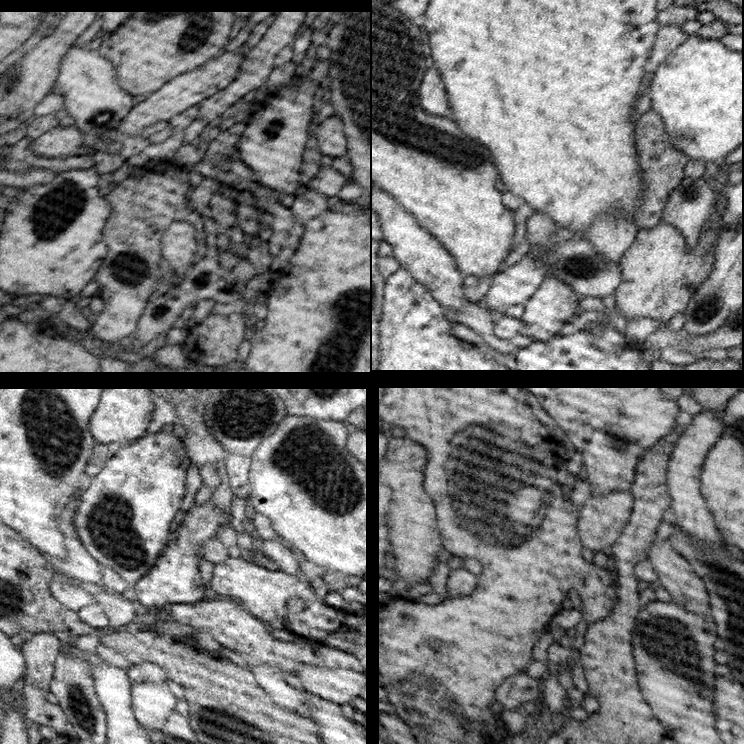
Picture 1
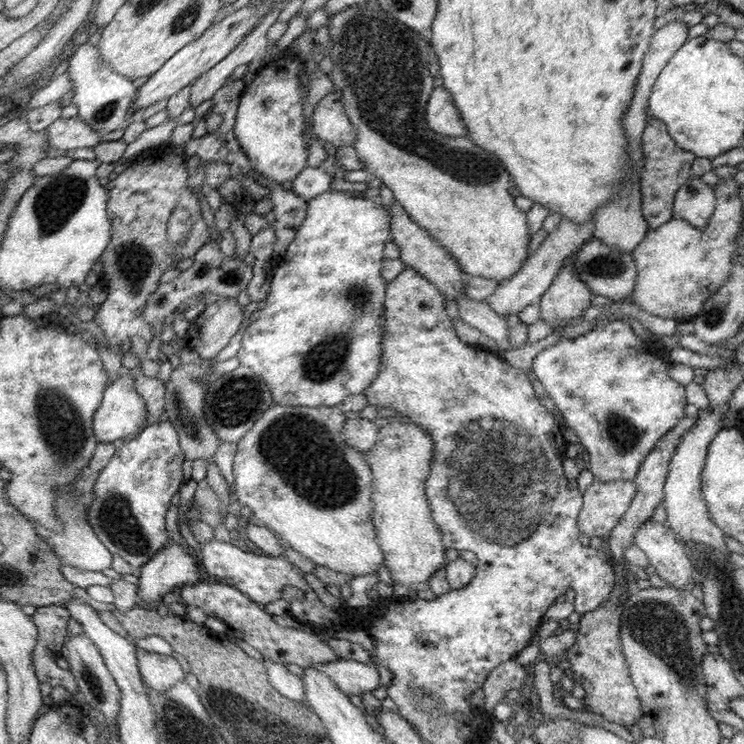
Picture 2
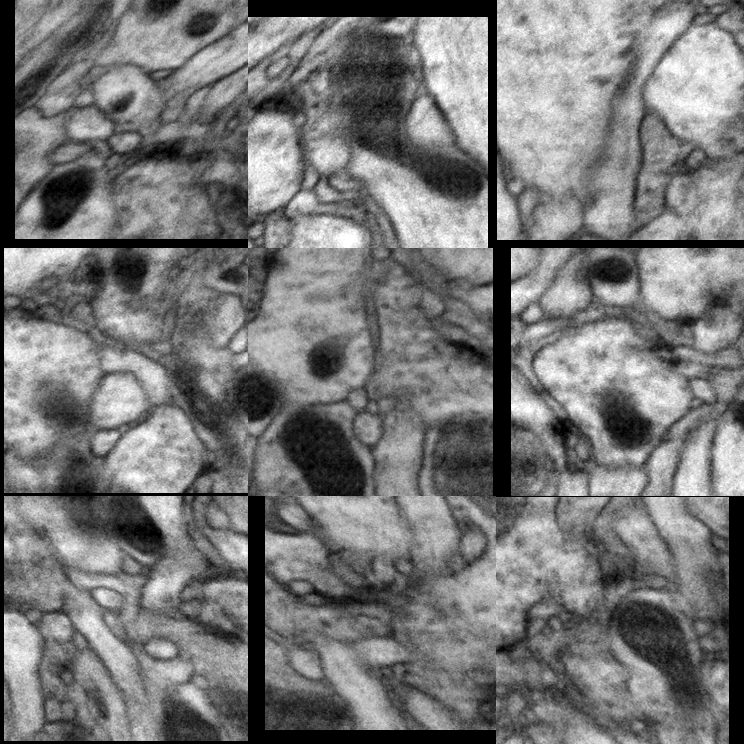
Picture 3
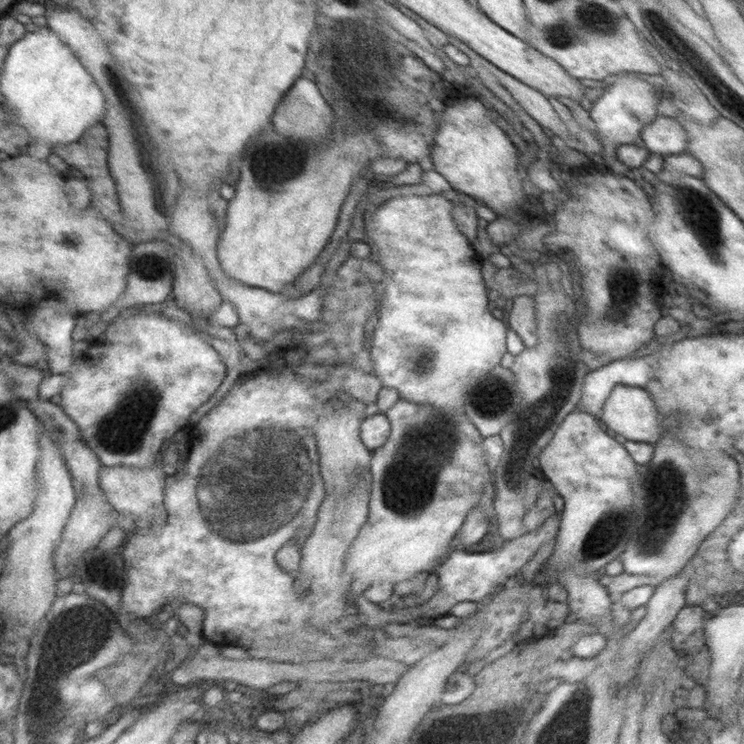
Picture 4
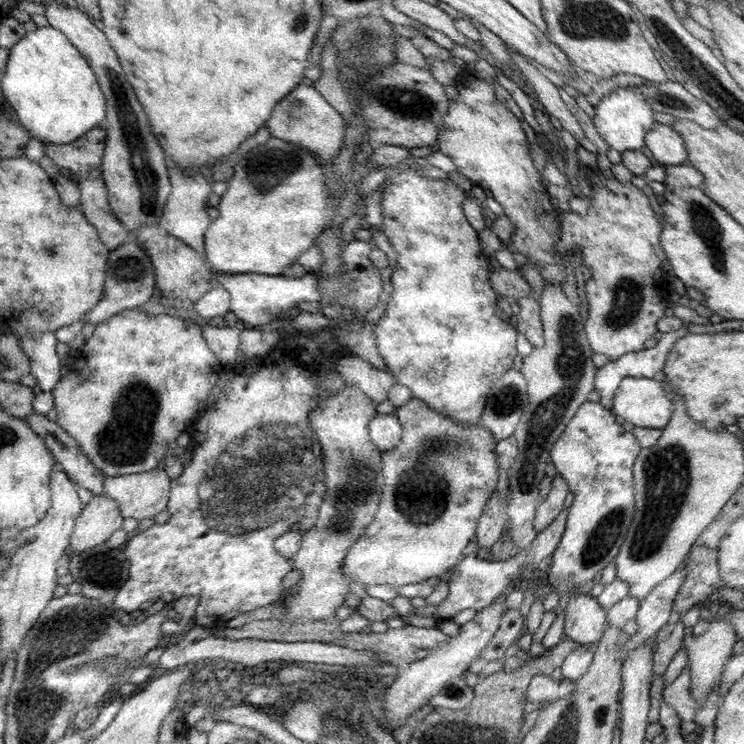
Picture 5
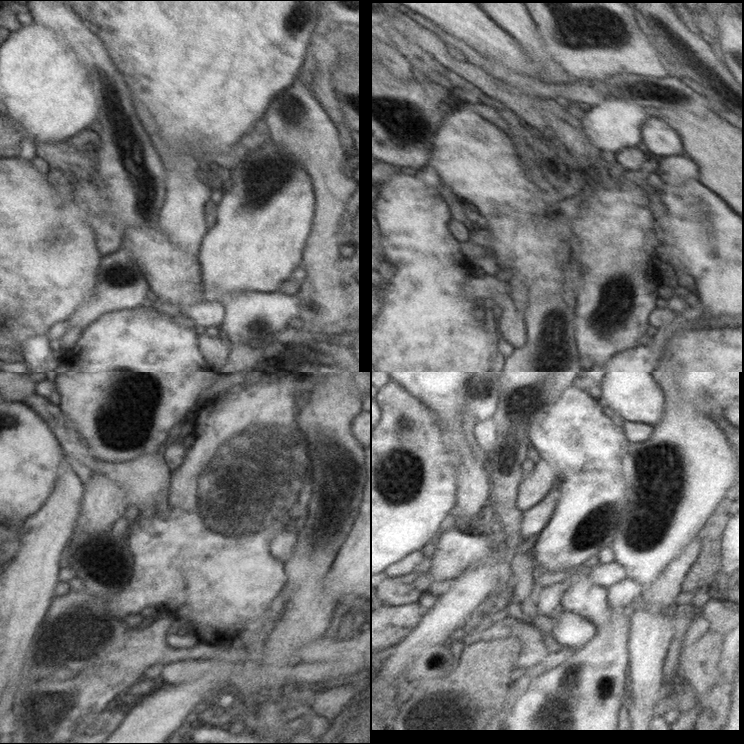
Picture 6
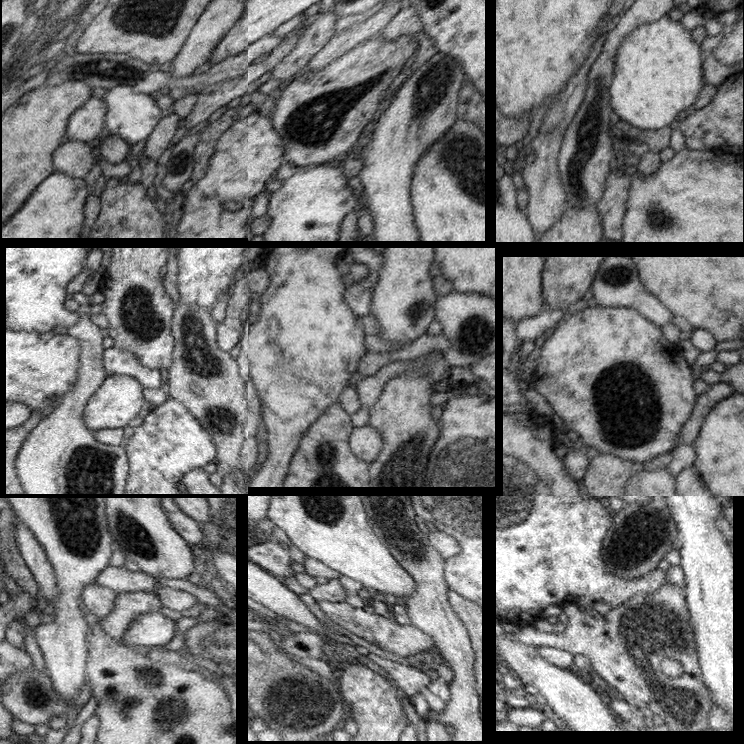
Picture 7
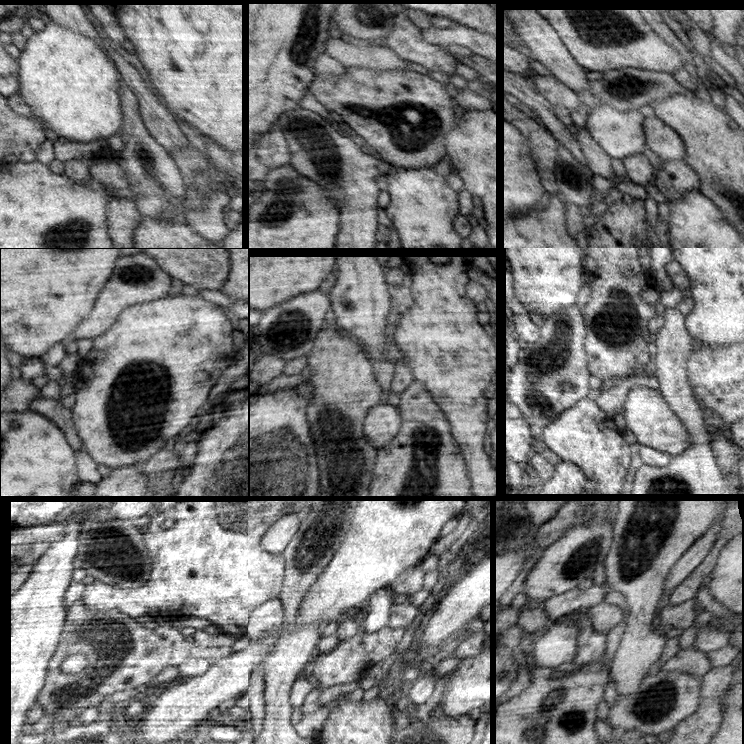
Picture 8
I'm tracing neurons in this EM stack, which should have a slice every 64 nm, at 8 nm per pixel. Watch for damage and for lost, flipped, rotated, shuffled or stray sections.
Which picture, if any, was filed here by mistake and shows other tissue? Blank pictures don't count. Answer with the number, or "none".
none

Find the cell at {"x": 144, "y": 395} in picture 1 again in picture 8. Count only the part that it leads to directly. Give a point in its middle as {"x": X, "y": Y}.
{"x": 653, "y": 424}

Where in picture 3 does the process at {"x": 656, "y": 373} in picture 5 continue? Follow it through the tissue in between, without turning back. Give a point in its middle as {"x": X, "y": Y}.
{"x": 155, "y": 377}

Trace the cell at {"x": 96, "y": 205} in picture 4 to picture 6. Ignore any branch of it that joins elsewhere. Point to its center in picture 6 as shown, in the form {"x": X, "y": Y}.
{"x": 76, "y": 155}

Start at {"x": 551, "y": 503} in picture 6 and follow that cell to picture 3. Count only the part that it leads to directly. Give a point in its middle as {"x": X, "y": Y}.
{"x": 303, "y": 557}

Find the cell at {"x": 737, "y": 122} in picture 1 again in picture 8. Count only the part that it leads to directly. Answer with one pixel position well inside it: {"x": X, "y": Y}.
{"x": 69, "y": 82}

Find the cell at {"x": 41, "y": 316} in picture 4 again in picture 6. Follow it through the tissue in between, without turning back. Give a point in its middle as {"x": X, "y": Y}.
{"x": 35, "y": 351}

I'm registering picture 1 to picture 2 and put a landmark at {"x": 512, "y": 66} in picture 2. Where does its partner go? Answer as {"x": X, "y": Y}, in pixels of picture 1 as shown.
{"x": 501, "y": 46}

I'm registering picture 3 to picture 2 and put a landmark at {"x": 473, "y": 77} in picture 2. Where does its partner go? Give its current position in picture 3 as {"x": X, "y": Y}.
{"x": 456, "y": 75}

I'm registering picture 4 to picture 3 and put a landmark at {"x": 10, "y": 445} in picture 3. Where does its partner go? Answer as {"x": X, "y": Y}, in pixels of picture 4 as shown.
{"x": 732, "y": 456}

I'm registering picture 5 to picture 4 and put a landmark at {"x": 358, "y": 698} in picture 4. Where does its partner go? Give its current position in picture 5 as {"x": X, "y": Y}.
{"x": 356, "y": 684}

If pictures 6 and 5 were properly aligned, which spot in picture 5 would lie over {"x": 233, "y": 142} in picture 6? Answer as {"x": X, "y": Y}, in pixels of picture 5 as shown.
{"x": 236, "y": 142}

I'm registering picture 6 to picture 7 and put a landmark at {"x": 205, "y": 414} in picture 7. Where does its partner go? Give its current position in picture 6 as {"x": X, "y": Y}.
{"x": 536, "y": 395}

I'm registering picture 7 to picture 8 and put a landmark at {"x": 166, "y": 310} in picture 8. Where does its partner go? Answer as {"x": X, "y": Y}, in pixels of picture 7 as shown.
{"x": 598, "y": 317}

